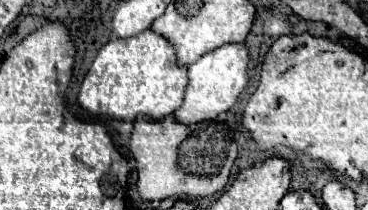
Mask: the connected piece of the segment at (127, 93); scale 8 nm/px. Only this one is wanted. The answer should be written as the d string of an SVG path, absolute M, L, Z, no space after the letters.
M146 29L126 41L110 41L98 51L80 85L78 105L92 115L110 117L116 121L134 121L138 115L160 121L178 109L184 87L186 67L176 63L174 47L164 37Z

